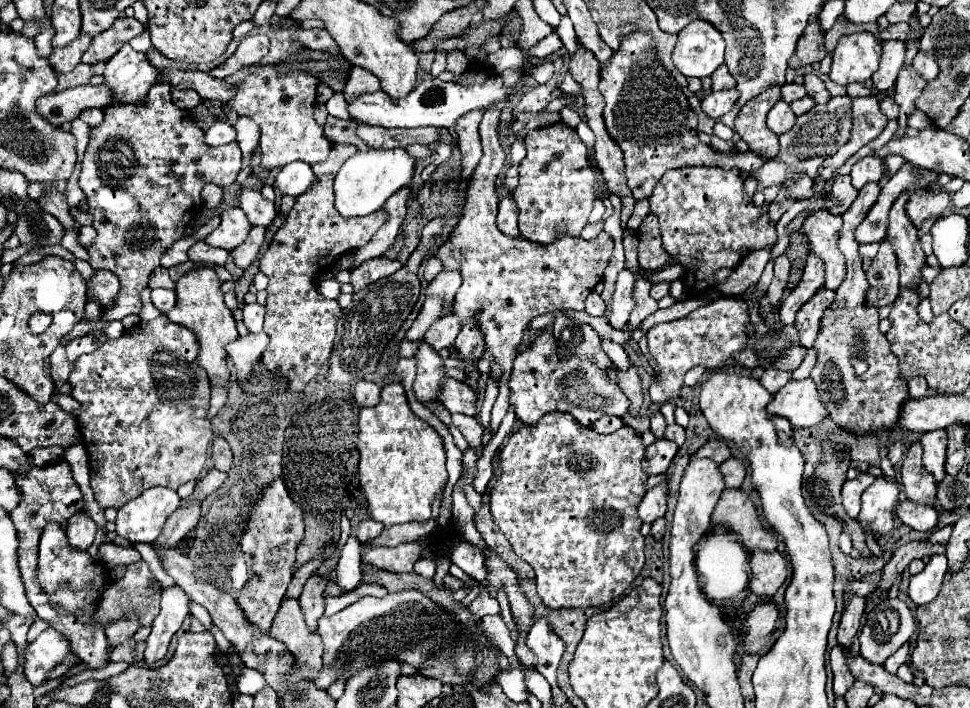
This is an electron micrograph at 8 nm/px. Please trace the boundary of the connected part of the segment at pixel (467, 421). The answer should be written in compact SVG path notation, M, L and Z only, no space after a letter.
M452 414L452 424L462 432L462 436L466 438L466 442L472 448L476 448L480 444L480 438L484 434L484 428L476 422L476 418L464 416L464 414Z

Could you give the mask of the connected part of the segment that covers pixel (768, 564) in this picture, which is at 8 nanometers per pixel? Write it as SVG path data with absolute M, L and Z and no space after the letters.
M756 552L750 554L750 590L760 598L770 598L784 584L788 574L788 562L780 552Z

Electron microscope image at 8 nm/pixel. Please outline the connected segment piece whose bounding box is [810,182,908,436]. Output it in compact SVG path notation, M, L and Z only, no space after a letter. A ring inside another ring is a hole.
M868 182L848 212L842 214L842 232L840 232L840 252L846 256L846 278L836 290L834 302L824 310L820 320L820 330L814 342L814 350L818 352L816 366L810 378L816 382L820 390L820 398L828 410L828 416L846 432L856 436L876 434L878 430L892 430L898 420L904 402L908 400L908 382L900 376L898 358L892 354L886 336L880 332L880 314L878 308L868 304L866 292L868 282L862 270L862 260L858 258L858 246L854 240L854 228L862 222L864 214L870 210L872 202L880 192L878 182ZM862 342L862 344L860 344ZM864 352L864 360L868 364L866 374L858 376L852 366L852 356L860 358Z

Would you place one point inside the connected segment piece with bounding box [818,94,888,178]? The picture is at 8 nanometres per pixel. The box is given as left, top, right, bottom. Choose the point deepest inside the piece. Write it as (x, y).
(867, 121)

